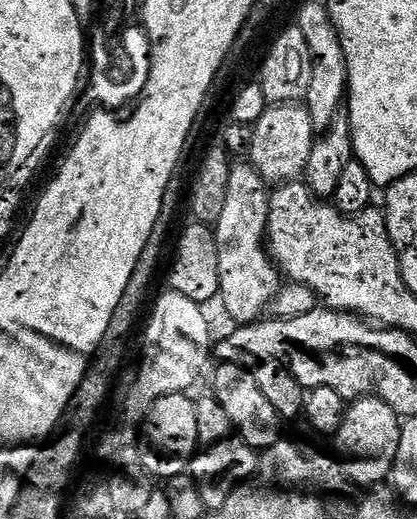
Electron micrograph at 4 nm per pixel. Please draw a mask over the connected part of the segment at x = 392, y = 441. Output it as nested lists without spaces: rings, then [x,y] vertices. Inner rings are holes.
[[[374,398],[356,400],[348,407],[341,430],[333,440],[339,447],[337,456],[347,479],[364,490],[374,489],[390,477],[400,442],[401,418],[388,404]]]

